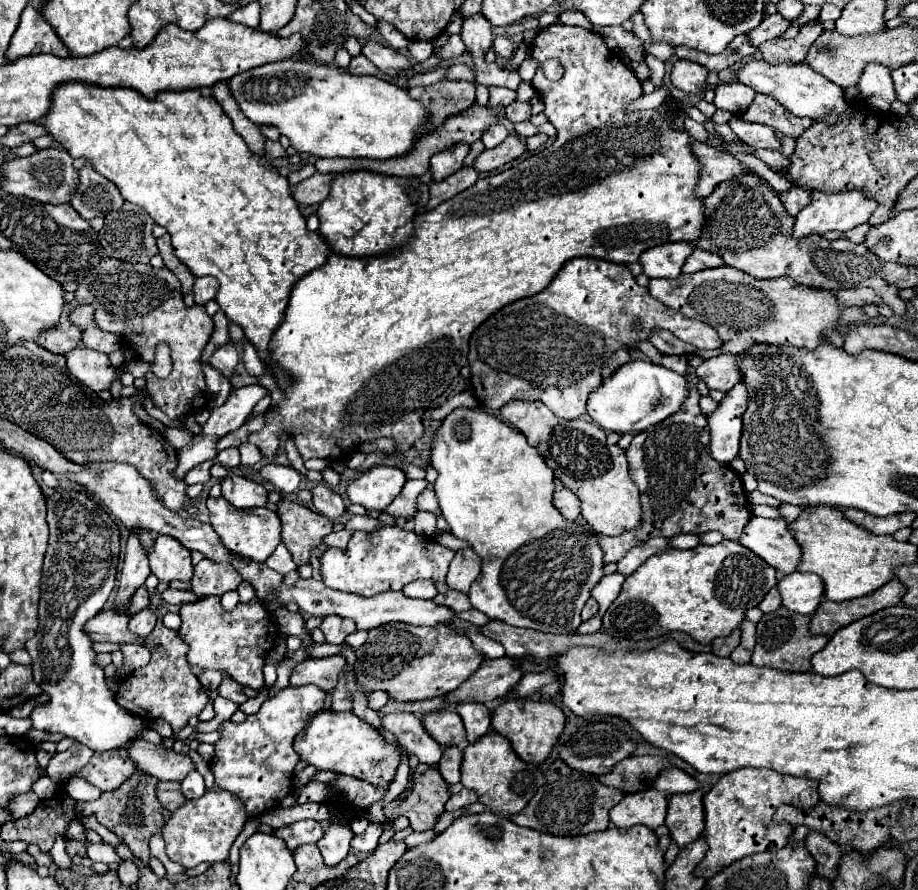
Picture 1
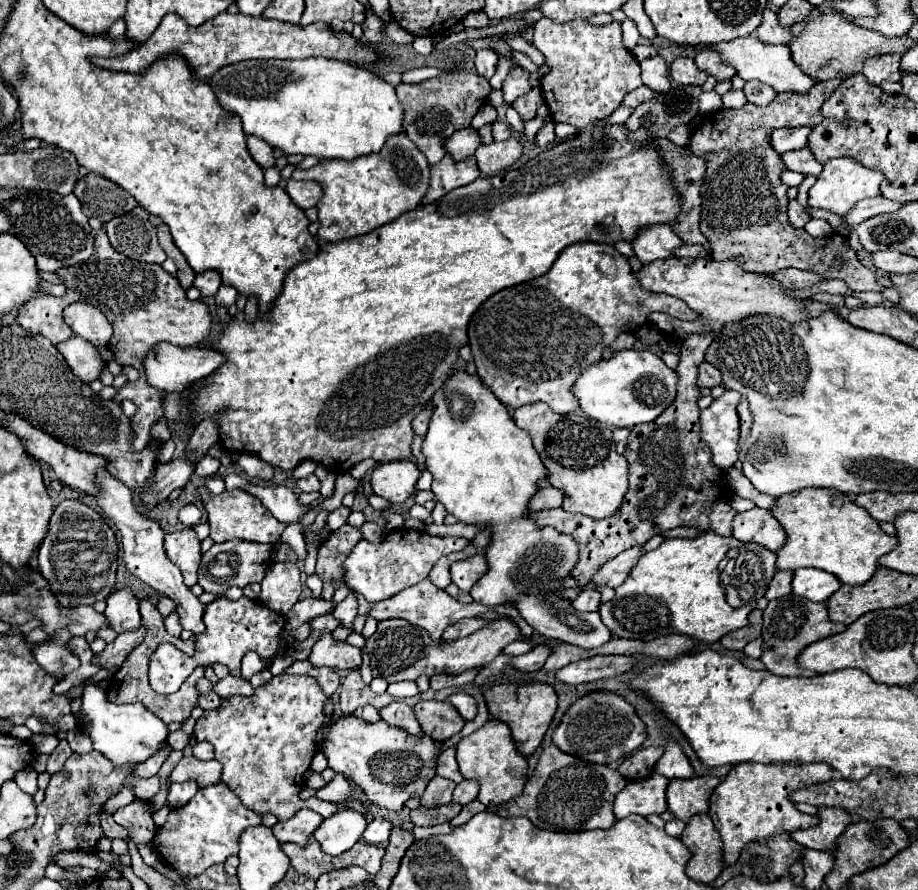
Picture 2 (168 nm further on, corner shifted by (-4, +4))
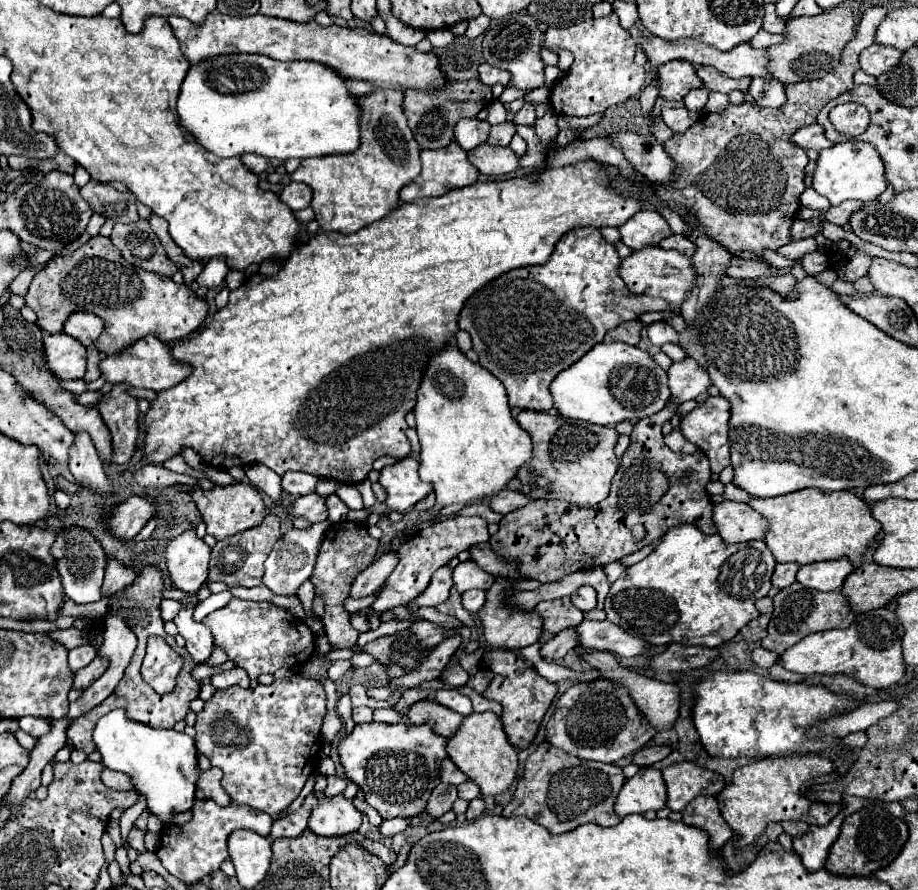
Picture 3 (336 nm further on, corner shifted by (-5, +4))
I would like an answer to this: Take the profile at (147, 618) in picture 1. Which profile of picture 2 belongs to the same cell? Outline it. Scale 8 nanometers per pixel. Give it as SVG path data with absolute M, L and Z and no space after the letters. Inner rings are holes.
M140 626L140 628L136 628L136 630L118 634L118 638L116 638L114 642L110 642L104 652L96 654L94 662L102 664L104 668L110 668L110 670L112 670L112 668L120 668L122 662L128 658L128 654L144 640L146 632L148 632L148 628Z

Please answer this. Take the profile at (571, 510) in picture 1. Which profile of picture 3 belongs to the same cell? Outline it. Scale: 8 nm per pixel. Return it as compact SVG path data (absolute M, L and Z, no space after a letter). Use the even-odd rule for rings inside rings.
M503 490L503 492L497 492L491 500L489 500L489 508L493 512L499 512L499 514L509 514L521 506L525 506L529 502L527 496L521 496L519 492L513 492L513 490Z

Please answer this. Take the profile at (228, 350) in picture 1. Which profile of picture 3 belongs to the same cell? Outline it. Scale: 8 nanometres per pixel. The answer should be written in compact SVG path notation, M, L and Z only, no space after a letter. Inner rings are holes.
M143 336L141 340L127 346L123 352L107 356L105 360L99 362L99 370L101 378L105 378L109 384L129 384L137 388L151 388L155 392L167 390L191 374L191 368L187 364L175 362L171 358L171 348L165 342L157 340L155 336Z

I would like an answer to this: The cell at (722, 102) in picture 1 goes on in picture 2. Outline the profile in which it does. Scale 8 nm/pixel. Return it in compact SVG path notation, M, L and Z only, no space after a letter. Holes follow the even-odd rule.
M756 80L746 82L746 86L744 86L744 94L746 94L748 102L758 104L758 106L766 106L766 104L770 104L770 102L774 100L774 96L776 96L776 92L774 92L768 84L762 84L762 82L756 82Z

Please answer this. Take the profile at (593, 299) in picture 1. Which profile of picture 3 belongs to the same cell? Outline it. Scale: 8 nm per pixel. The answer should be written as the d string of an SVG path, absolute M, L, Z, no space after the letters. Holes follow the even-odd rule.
M573 228L561 236L549 262L505 272L463 304L457 324L471 334L479 364L507 388L511 408L551 410L549 384L557 372L587 354L617 324L647 310L669 310L661 298L631 294L617 274L619 262L615 246L597 228Z

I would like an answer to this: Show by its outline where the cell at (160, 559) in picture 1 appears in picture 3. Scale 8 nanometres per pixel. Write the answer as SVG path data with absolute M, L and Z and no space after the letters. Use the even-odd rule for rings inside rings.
M187 530L173 538L167 546L167 570L175 588L195 594L209 574L211 548L197 538L195 530Z

